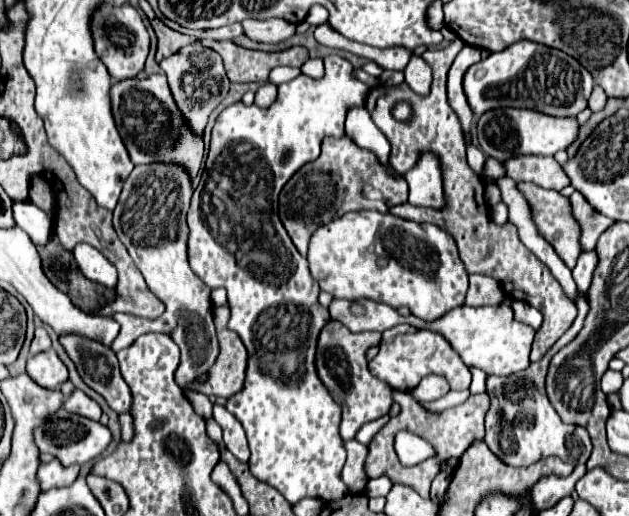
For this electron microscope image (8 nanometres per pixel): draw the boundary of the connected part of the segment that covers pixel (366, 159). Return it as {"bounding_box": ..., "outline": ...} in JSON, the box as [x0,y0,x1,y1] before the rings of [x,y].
{"bounding_box":[279,135,407,257],"outline":[[[343,135],[339,139],[327,137],[321,147],[321,157],[303,165],[287,181],[287,185],[283,187],[283,191],[279,195],[281,223],[287,229],[293,245],[297,247],[297,251],[303,257],[307,255],[307,243],[309,243],[309,237],[315,233],[315,229],[343,213],[341,205],[345,199],[345,183],[349,183],[353,177],[359,179],[359,183],[369,183],[369,187],[373,191],[381,193],[381,197],[377,201],[371,201],[371,207],[381,213],[387,213],[391,207],[407,201],[405,179],[391,177],[373,153],[369,153],[367,149],[359,149],[347,135]]]}

